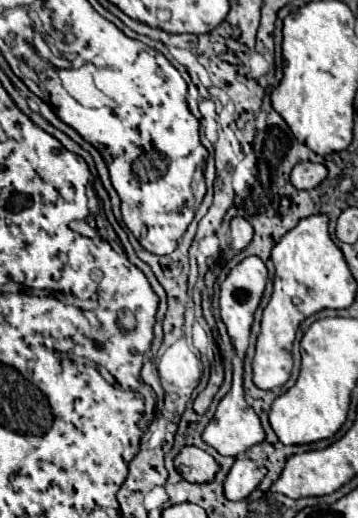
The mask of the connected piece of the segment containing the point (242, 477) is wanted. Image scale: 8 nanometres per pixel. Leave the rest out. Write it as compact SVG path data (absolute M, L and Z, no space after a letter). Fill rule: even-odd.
M243 456L237 458L223 482L225 498L229 500L247 498L257 488L257 484L263 480L263 476L265 476L265 470L257 466L253 460L243 458Z

